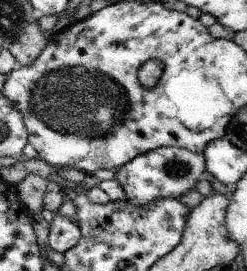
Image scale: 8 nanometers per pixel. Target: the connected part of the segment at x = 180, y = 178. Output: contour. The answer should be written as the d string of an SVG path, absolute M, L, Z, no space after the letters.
M159 147L130 160L125 166L115 171L114 179L123 188L127 201L133 206L147 206L163 198L179 199L185 192L195 190L205 170L203 153L195 154L186 148L179 147Z

